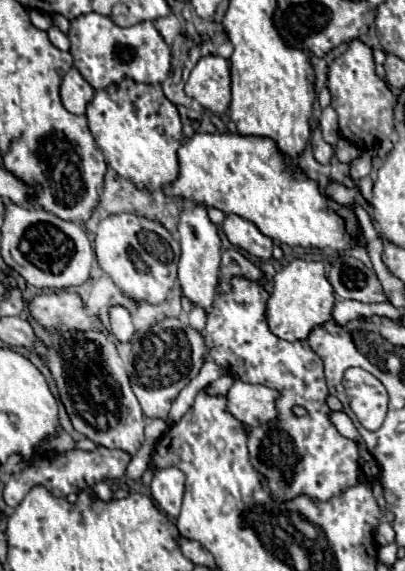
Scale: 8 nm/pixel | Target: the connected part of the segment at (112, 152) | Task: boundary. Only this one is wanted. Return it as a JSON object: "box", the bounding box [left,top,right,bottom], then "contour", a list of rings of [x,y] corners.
{"box":[86,79,184,191],"contour":[[[124,79],[102,91],[96,91],[86,109],[90,133],[106,157],[106,163],[122,177],[132,181],[138,189],[158,191],[168,189],[178,177],[176,151],[184,141],[180,115],[162,89]]]}

